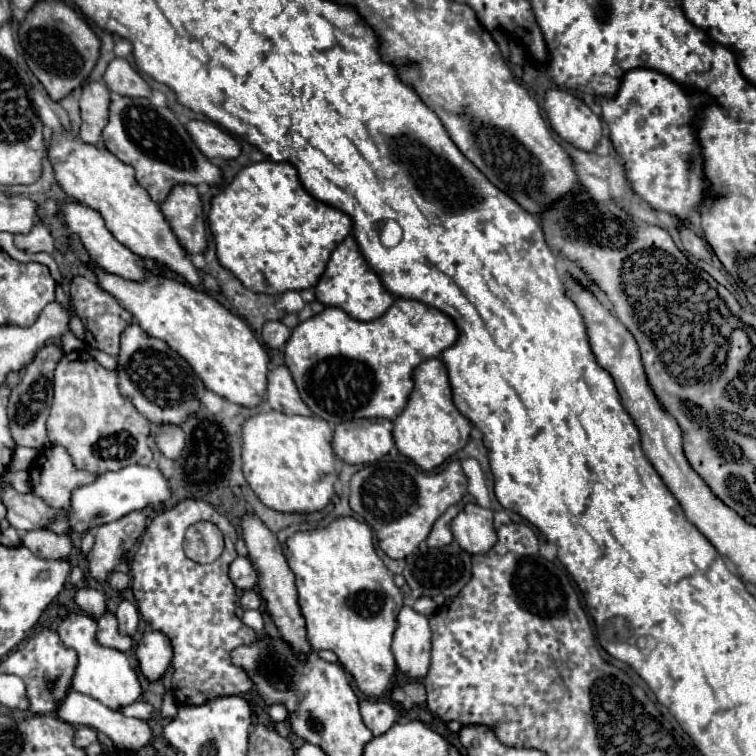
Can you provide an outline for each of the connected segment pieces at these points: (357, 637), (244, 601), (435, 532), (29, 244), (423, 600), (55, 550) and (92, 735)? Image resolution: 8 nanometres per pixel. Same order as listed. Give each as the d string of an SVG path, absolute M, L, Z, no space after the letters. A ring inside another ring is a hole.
M340 517L332 521L326 529L316 529L308 533L296 533L288 539L286 559L296 575L298 603L306 619L308 643L314 651L330 649L338 655L340 665L354 677L358 689L368 699L382 699L390 693L396 675L396 663L392 655L392 635L398 627L398 613L404 605L404 597L394 583L394 575L386 569L382 559L376 555L372 543L372 531L366 523L354 517Z
M244 591L240 597L240 605L242 605L242 609L260 609L262 597L258 595L258 591Z
M454 505L454 507L450 507L436 523L434 523L434 527L432 527L432 533L428 535L428 539L426 539L426 543L428 543L428 547L444 547L444 545L448 545L448 543L452 543L452 531L450 531L450 523L454 521L454 517L460 513L460 505Z
M38 223L30 233L14 235L14 245L26 253L40 253L40 251L52 253L54 251L54 237L42 223Z
M420 597L420 599L416 601L414 609L416 609L418 613L426 615L426 617L432 617L432 615L434 615L434 611L436 611L436 603L434 603L430 597Z
M38 527L34 531L22 533L22 545L26 545L34 555L42 559L60 559L72 551L72 535L50 531L48 527Z
M78 727L76 739L74 739L76 747L88 747L88 745L94 743L94 741L98 741L96 729L92 729L92 727Z

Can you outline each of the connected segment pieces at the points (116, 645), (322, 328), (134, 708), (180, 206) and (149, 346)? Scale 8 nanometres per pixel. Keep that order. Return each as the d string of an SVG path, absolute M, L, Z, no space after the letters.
M104 613L98 619L98 643L104 647L112 647L118 651L130 651L134 645L134 639L130 635L122 635L118 629L118 619L114 613Z
M398 297L394 305L374 321L356 321L338 307L326 307L322 313L310 317L308 321L302 321L292 331L284 347L284 361L296 381L304 403L308 403L316 417L334 425L362 417L396 419L396 415L404 411L404 403L408 403L408 395L412 393L414 369L430 357L440 357L444 349L456 343L456 339L458 327L446 313L420 301Z
M136 701L136 703L132 703L132 705L120 707L120 711L122 711L124 715L128 715L128 717L138 717L138 719L144 719L144 721L152 717L152 707L146 705L146 703L142 703L142 701Z
M180 185L172 189L172 195L162 203L162 213L172 225L176 237L188 253L206 253L206 223L204 205L194 185Z
M132 323L122 333L122 347L118 355L118 387L134 407L152 423L182 425L192 413L198 411L204 395L204 383L192 367L172 351L162 339L150 337L138 323Z

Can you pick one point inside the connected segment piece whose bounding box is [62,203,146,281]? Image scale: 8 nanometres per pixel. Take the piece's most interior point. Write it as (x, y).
(106, 252)

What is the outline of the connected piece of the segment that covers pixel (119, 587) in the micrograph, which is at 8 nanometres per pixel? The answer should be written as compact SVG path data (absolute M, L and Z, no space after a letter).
M114 571L114 573L110 573L110 577L108 577L110 587L116 589L116 591L124 591L124 589L128 587L128 581L130 581L128 573L122 573L122 571Z

